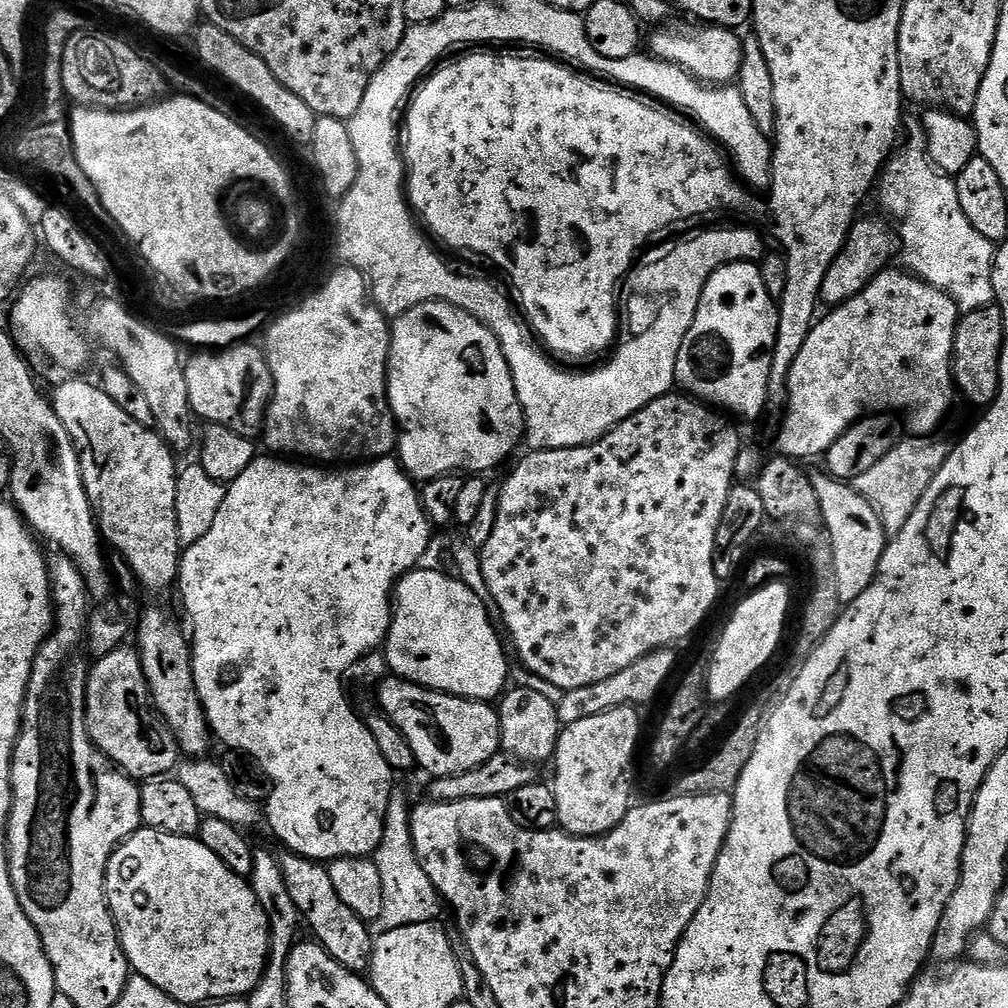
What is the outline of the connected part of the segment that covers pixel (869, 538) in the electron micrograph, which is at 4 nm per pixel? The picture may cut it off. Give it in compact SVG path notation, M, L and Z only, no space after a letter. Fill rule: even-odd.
M823 469L808 471L810 484L818 495L820 517L830 538L828 545L834 558L834 572L838 581L838 596L841 605L852 604L855 598L864 594L876 579L877 567L887 548L888 535L878 518L877 512L849 483L833 479Z

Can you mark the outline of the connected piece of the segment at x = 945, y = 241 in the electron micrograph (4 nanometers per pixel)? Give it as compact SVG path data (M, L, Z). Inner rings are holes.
M919 119L907 121L906 124L908 132L909 144L895 149L894 155L889 159L888 163L882 169L882 175L878 180L878 192L880 188L880 204L893 216L894 219L900 223L900 232L898 228L898 248L902 253L904 251L904 264L903 267L907 269L913 276L917 276L919 280L925 280L930 286L945 292L960 309L961 313L973 312L979 308L985 308L987 304L993 303L996 298L996 291L994 290L994 282L992 281L992 268L996 264L997 249L994 247L993 241L982 238L982 234L978 234L978 230L974 230L974 226L970 226L970 218L966 218L966 214L962 214L962 206L958 206L958 190L956 189L955 179L947 172L941 172L937 168L932 159L928 157L928 141L924 138L924 129Z

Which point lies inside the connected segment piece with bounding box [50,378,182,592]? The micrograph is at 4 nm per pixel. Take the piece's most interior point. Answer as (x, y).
(130, 475)

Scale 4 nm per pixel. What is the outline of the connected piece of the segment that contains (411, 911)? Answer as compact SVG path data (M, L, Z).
M406 782L393 783L390 801L386 810L382 842L373 852L372 859L378 866L382 881L382 913L369 923L369 932L375 938L401 926L417 925L418 922L434 922L440 917L442 901L439 892L430 882L429 876L418 862L417 852L413 848L411 824L412 802L409 802L410 786Z

